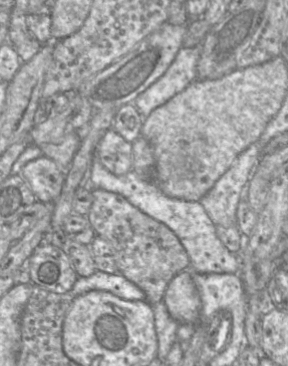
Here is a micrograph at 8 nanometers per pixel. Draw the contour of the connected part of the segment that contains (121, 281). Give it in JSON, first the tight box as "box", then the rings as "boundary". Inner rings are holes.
{"box":[70,270,145,301],"boundary":[[[96,270],[91,276],[79,277],[70,290],[73,297],[92,290],[108,291],[115,296],[129,301],[145,301],[145,293],[120,273],[108,274]]]}

